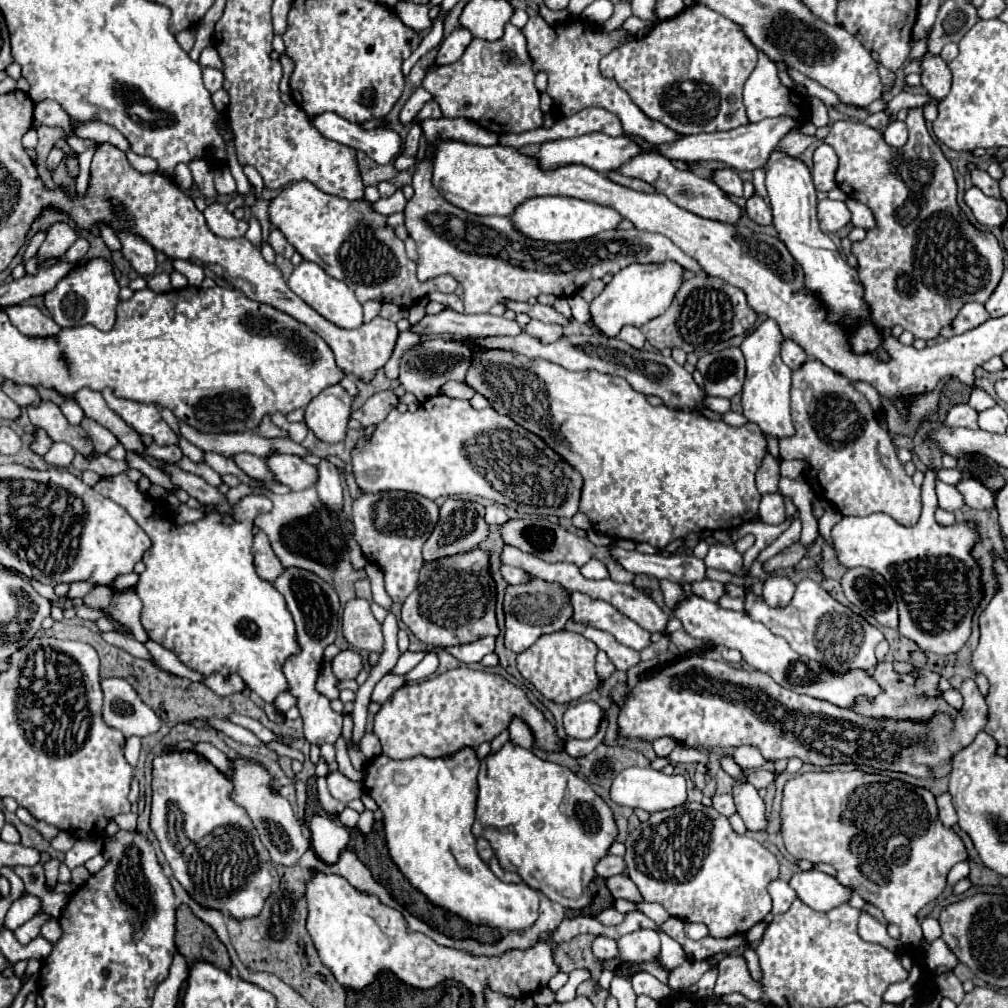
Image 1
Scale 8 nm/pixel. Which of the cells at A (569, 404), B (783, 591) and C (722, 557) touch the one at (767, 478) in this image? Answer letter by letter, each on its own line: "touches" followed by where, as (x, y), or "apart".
A: touches (755, 474)
B: apart
C: apart

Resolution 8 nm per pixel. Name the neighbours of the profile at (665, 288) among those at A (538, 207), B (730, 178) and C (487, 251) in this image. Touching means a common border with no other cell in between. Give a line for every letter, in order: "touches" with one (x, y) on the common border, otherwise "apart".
A: apart
B: apart
C: touches (650, 263)

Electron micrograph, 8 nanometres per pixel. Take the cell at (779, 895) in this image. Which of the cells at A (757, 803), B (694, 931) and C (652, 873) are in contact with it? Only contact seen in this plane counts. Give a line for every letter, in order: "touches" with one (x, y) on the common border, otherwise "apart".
A: apart
B: apart
C: touches (769, 894)

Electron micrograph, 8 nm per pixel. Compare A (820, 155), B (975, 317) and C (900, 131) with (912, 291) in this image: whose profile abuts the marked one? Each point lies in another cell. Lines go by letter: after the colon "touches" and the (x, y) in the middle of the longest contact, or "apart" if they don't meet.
A: touches (837, 157)
B: touches (963, 305)
C: touches (907, 136)

